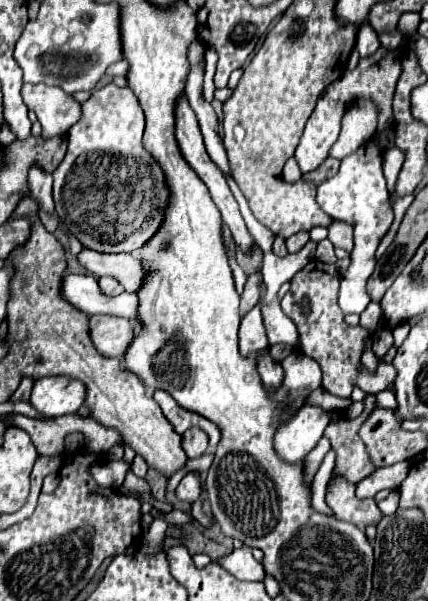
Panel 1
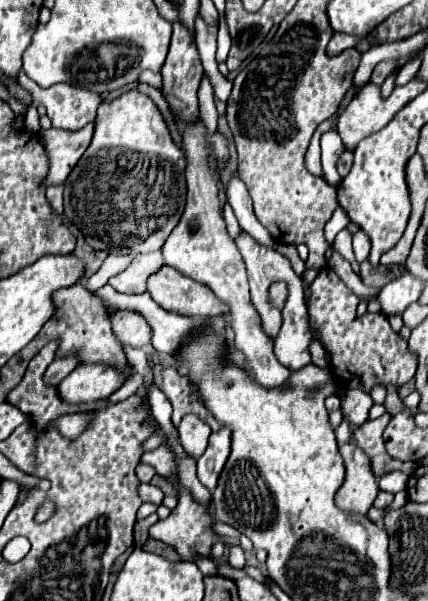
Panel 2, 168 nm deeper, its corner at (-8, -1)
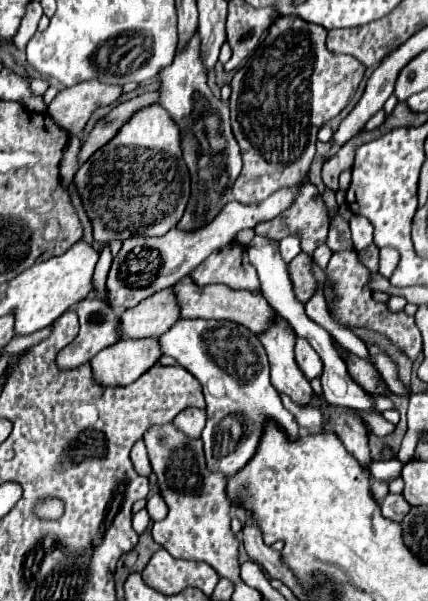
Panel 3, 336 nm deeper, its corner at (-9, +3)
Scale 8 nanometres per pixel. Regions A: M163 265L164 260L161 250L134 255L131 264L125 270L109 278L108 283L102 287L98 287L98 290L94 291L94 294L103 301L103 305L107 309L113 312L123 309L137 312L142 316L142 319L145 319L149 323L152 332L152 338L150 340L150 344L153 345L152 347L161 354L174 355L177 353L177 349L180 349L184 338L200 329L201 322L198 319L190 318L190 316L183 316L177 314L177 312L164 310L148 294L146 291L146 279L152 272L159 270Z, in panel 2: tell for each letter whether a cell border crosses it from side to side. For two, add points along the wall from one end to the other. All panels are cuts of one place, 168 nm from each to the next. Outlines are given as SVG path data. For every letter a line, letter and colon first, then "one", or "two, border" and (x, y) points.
A: two, border (107, 283), (114, 289), (124, 293), (141, 293), (145, 291)

